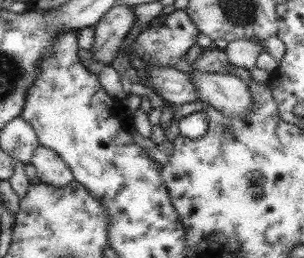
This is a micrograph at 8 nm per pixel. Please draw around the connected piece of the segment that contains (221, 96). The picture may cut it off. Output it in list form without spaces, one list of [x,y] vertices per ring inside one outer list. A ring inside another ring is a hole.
[[[192,71],[188,74],[196,98],[226,117],[242,117],[252,110],[245,82],[229,74]]]

